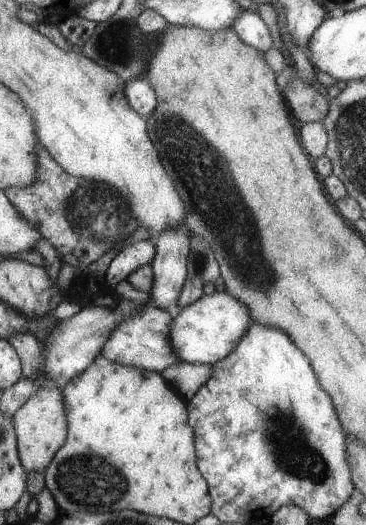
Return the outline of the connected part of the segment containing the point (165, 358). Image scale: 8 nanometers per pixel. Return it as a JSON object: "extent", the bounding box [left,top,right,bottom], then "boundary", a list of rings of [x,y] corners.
{"extent":[101,306,184,374],"boundary":[[[143,306],[132,318],[127,318],[117,323],[117,327],[103,344],[101,354],[112,363],[161,374],[172,365],[184,363],[181,362],[181,358],[175,353],[169,337],[172,321],[172,312],[158,307]]]}

